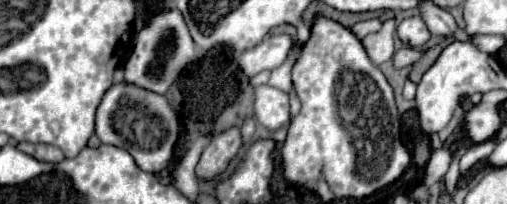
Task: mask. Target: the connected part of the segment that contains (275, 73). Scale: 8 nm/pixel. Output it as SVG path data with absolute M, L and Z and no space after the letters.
M298 44L298 46L290 52L290 56L284 60L282 66L278 66L278 68L272 70L272 76L270 76L270 80L268 80L270 86L280 88L280 90L284 90L284 92L288 92L288 90L292 88L292 76L290 76L290 72L292 72L298 56L300 56L300 50L302 50L302 44Z

